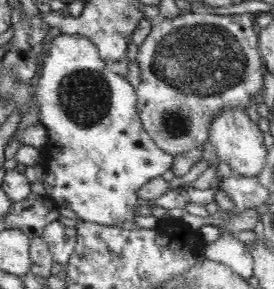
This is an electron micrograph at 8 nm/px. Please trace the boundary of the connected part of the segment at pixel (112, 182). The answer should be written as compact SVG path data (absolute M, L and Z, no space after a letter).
M60 33L50 42L50 50L47 58L43 63L41 77L37 80L36 88L37 97L37 116L39 123L45 127L47 131L47 142L41 149L41 165L44 170L46 194L51 198L58 207L70 208L78 214L78 218L85 222L95 222L105 226L129 226L134 227L135 218L137 218L137 204L139 204L139 188L152 178L163 176L167 170L171 170L173 164L173 156L162 151L153 143L153 139L149 137L147 131L141 124L138 110L136 109L137 97L135 87L126 79L126 77L115 74L111 69L107 68L105 62L99 57L99 50L89 41L89 39L81 38L79 35L69 35Z

